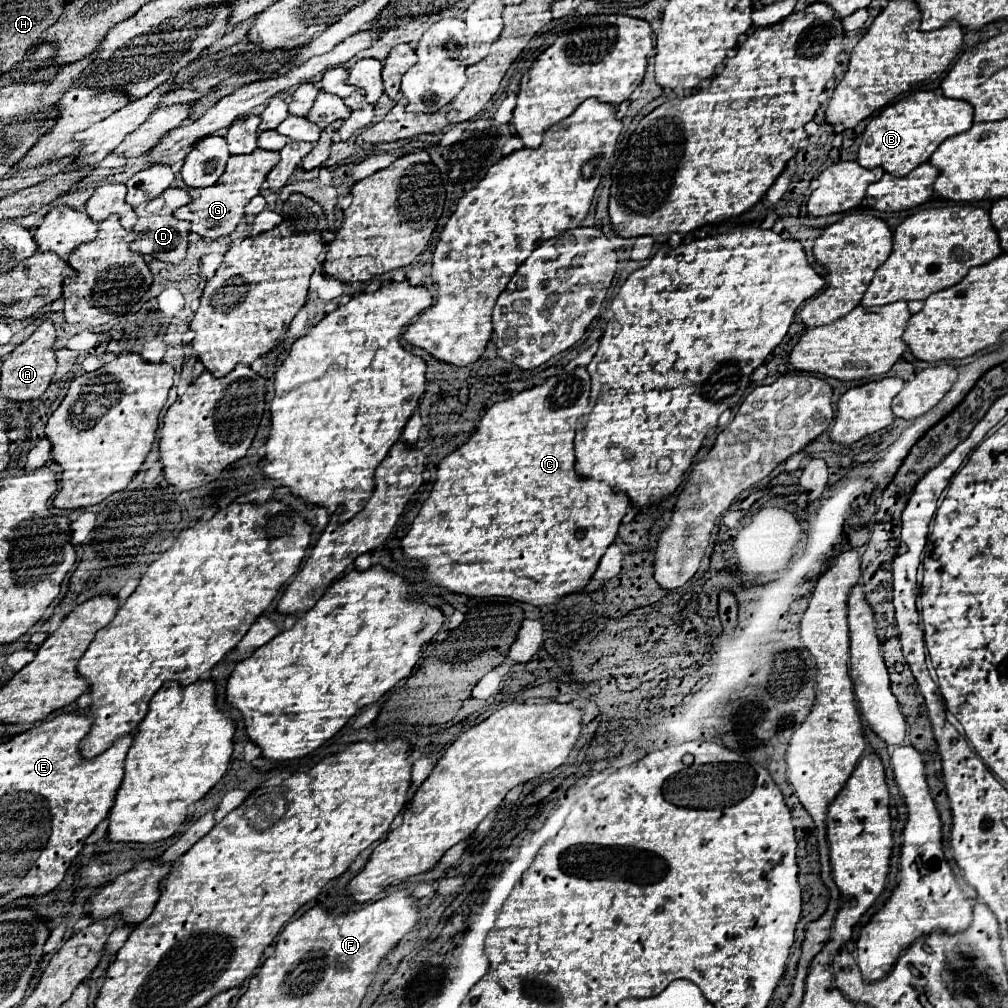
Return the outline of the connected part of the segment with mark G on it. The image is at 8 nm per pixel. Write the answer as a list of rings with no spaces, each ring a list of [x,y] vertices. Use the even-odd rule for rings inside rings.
[[[256,149],[250,155],[230,155],[228,167],[224,175],[220,175],[218,183],[198,189],[196,195],[192,195],[192,201],[176,211],[176,219],[188,219],[192,223],[192,231],[198,233],[200,237],[208,239],[218,239],[230,235],[236,225],[244,217],[244,205],[260,193],[260,185],[264,183],[268,171],[280,161],[278,151],[266,151],[266,149]]]

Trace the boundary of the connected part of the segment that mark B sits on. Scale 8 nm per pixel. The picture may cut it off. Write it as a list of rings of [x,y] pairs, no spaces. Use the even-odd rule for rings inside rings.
[[[916,91],[908,97],[890,103],[876,117],[870,119],[862,133],[858,151],[858,163],[862,167],[884,167],[884,171],[904,177],[920,163],[928,161],[936,147],[966,129],[972,127],[974,109],[964,99],[948,99],[934,91]]]

